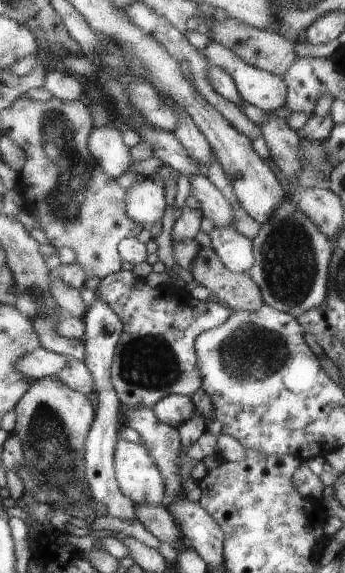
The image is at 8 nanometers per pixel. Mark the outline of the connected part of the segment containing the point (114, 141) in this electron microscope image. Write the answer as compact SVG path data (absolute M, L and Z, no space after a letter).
M117 124L93 127L88 137L88 150L113 180L129 170L133 163L130 149L123 142L122 127Z

